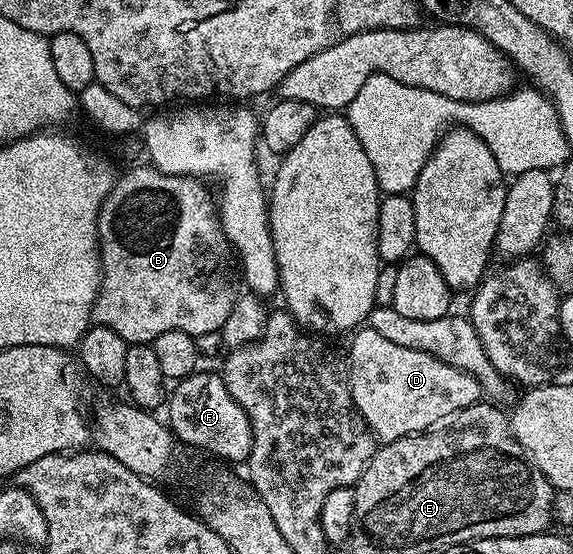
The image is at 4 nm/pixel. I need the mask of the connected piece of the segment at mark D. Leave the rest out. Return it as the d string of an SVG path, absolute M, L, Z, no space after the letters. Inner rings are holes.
M370 328L356 329L350 338L351 362L349 358L347 383L351 389L351 403L355 405L355 413L359 415L363 425L380 443L396 442L408 438L410 434L419 434L422 430L437 425L445 416L480 401L479 383L461 368L445 364L435 354L419 352L417 348L401 348L401 344L385 340L385 336L380 336Z

